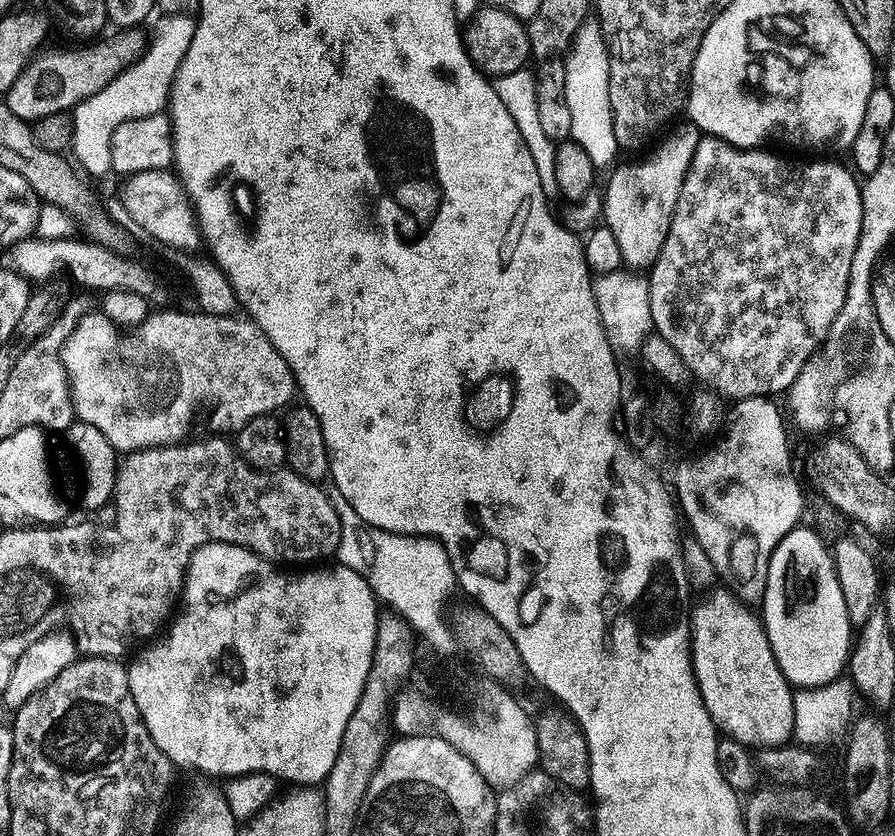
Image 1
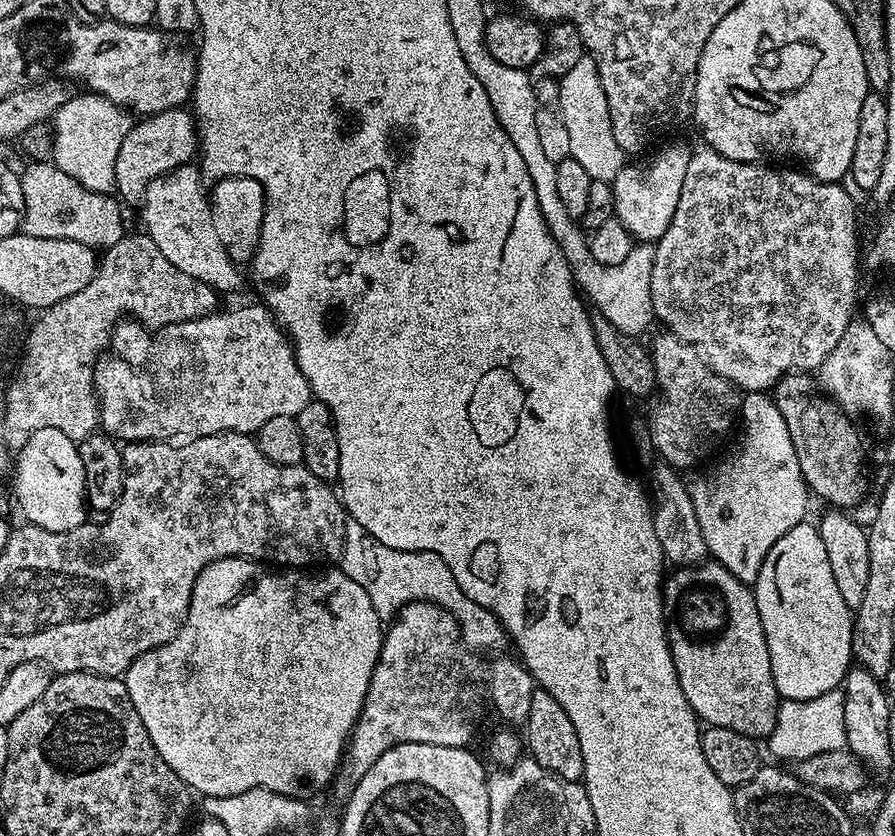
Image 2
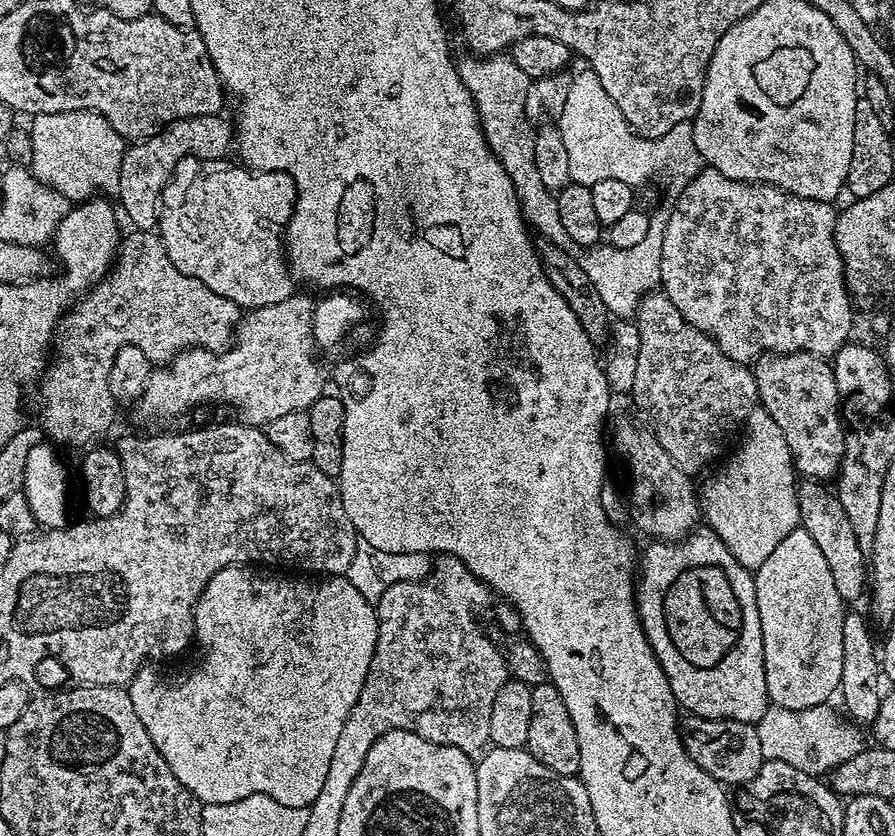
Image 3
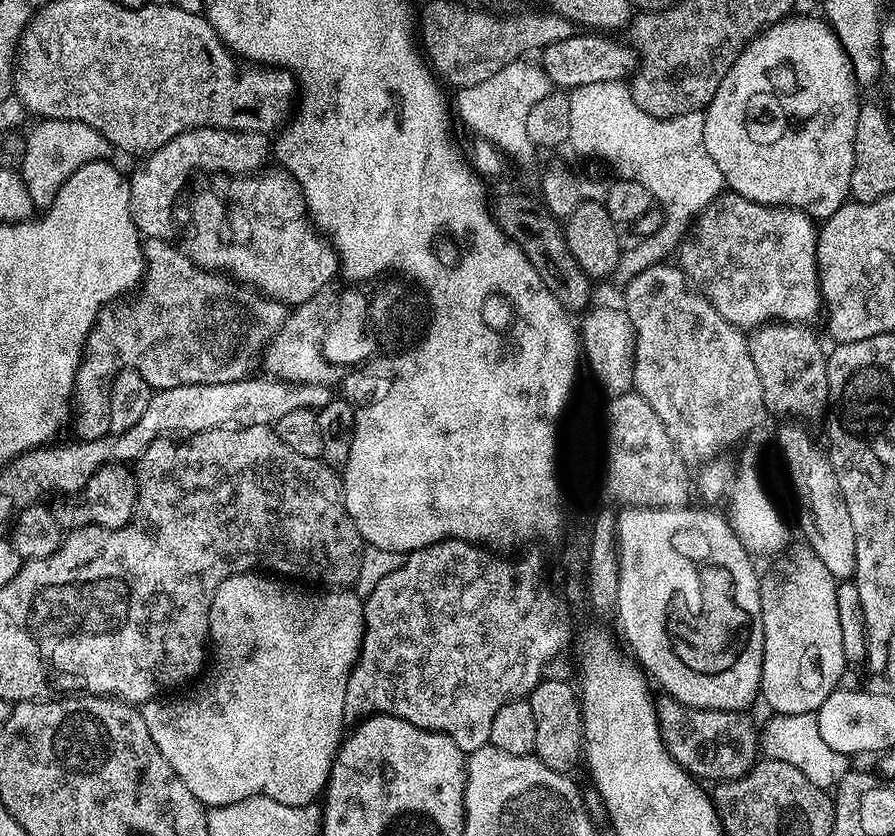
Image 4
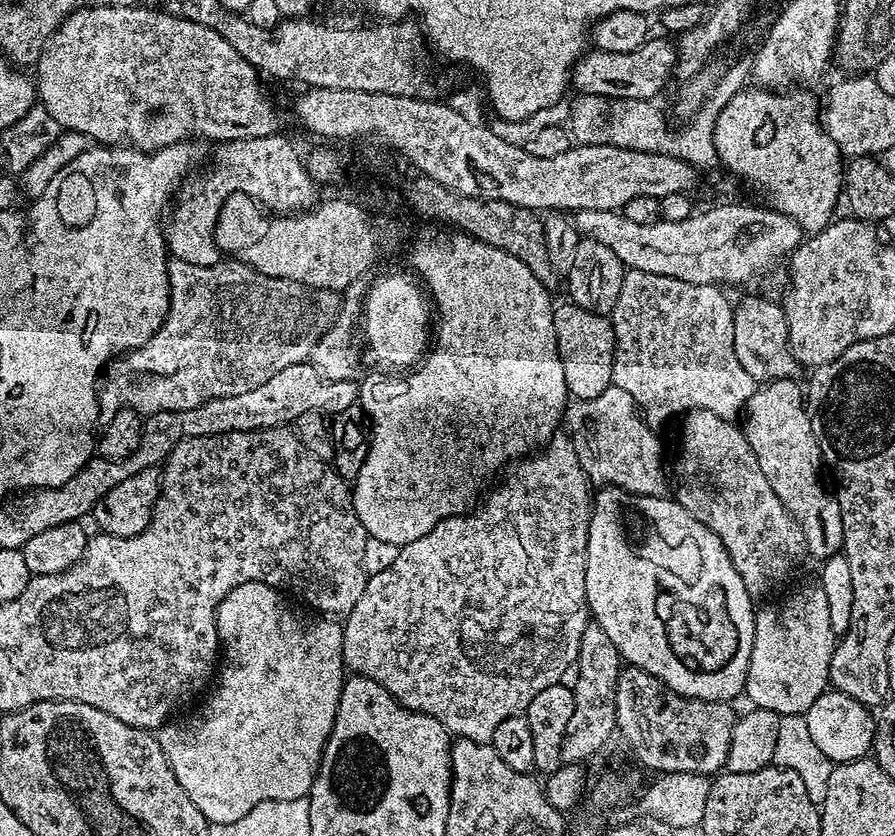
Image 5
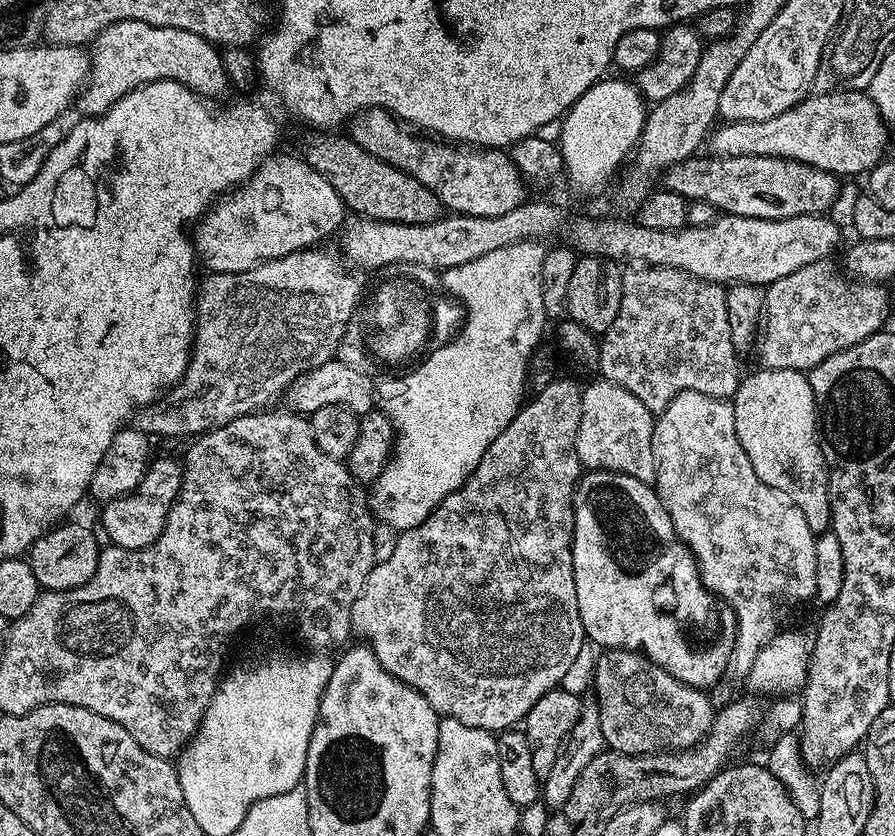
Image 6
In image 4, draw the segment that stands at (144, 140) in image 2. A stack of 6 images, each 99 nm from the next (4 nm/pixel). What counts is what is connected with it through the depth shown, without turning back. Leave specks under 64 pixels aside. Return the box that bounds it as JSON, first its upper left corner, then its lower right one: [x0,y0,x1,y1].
[127,128,270,237]

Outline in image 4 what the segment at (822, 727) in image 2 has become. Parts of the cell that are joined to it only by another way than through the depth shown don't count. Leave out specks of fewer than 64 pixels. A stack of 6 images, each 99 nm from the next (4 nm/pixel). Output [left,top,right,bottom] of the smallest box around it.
[758,712,850,790]

